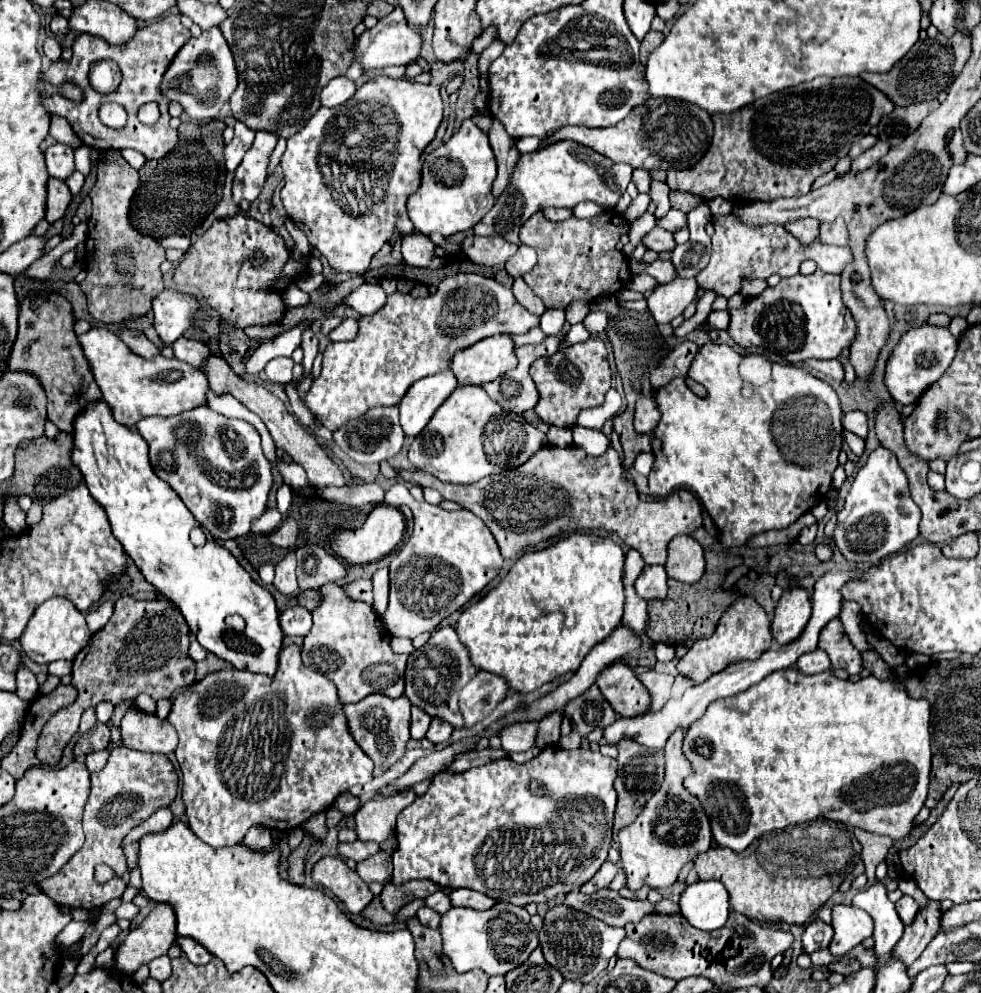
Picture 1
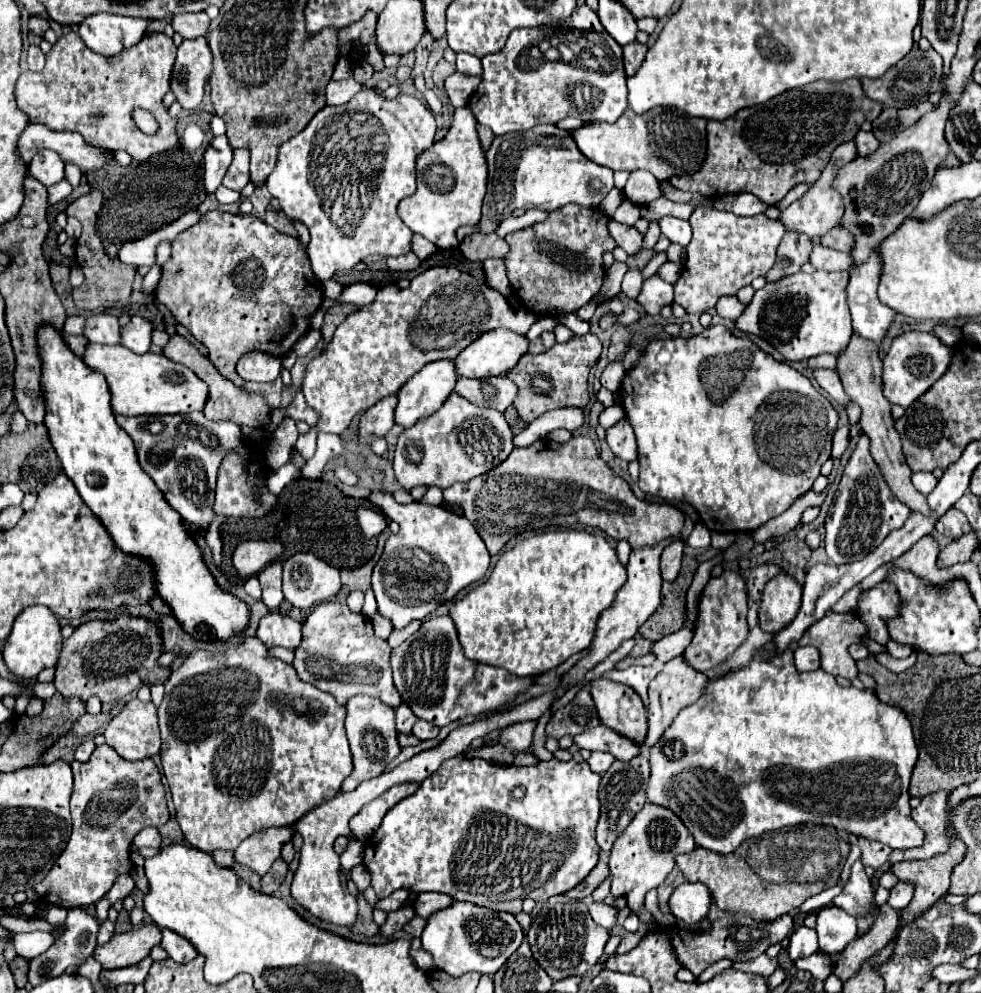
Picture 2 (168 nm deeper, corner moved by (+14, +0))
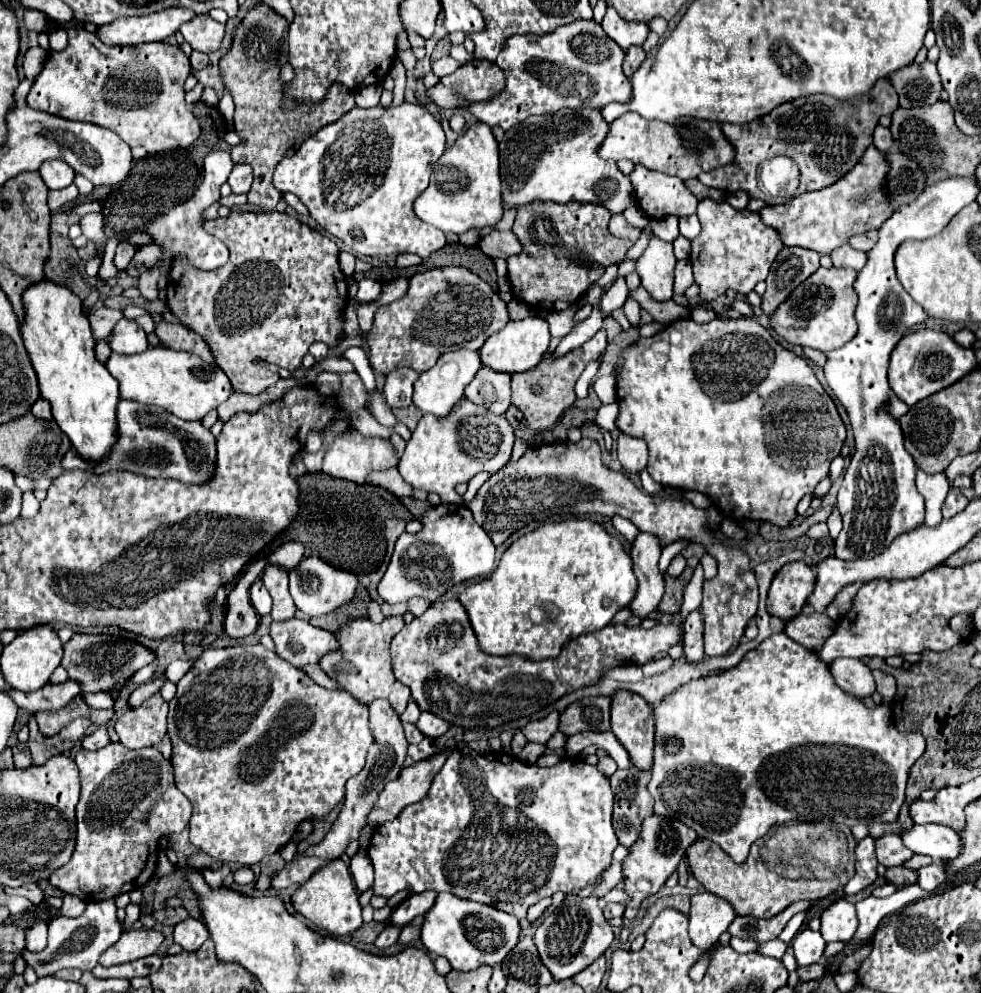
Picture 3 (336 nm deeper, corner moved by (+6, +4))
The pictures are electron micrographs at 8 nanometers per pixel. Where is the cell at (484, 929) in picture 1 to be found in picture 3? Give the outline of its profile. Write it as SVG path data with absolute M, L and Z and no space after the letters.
M441 892L437 894L433 908L425 916L421 928L421 942L427 952L445 956L455 970L469 972L477 970L481 964L501 964L503 958L515 948L519 934L521 926L513 914L501 912L487 904L453 896L449 892Z

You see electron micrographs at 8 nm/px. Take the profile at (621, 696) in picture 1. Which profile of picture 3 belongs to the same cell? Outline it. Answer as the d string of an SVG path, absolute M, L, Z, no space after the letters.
M617 690L611 698L611 730L637 768L653 764L653 708L635 692Z

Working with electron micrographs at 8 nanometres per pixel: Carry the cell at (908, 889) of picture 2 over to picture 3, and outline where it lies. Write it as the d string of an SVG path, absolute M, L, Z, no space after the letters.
M933 862L933 864L925 866L925 868L919 868L919 870L917 870L917 876L919 876L917 884L919 884L923 890L927 890L927 892L931 892L931 890L935 890L935 888L939 888L941 884L947 882L947 876L945 876L945 872L943 872L943 864L941 864L941 862Z

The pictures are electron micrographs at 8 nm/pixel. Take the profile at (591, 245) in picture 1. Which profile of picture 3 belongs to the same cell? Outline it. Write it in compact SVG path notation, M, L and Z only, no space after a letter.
M537 200L533 204L521 206L513 224L513 234L519 238L523 252L507 258L509 282L515 298L523 300L525 304L537 310L565 310L571 304L575 304L589 290L589 286L603 276L605 268L623 262L627 250L633 246L629 240L615 238L607 230L611 216L613 214L601 204L583 204L583 202L555 204L555 202Z

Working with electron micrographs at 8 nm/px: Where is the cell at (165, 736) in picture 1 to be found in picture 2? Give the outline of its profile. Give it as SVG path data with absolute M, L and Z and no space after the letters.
M127 702L125 710L115 716L105 730L107 744L125 760L143 760L159 754L157 708L153 702Z

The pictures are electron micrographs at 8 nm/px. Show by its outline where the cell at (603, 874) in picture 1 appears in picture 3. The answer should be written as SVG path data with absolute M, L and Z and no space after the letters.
M619 846L615 852L613 852L613 862L611 862L611 866L607 872L603 872L601 874L601 880L597 880L595 882L595 886L593 886L593 896L603 896L605 892L609 892L611 888L615 888L615 884L618 884L623 879L622 874L622 863L623 856L627 854L627 848L623 848L623 846Z

